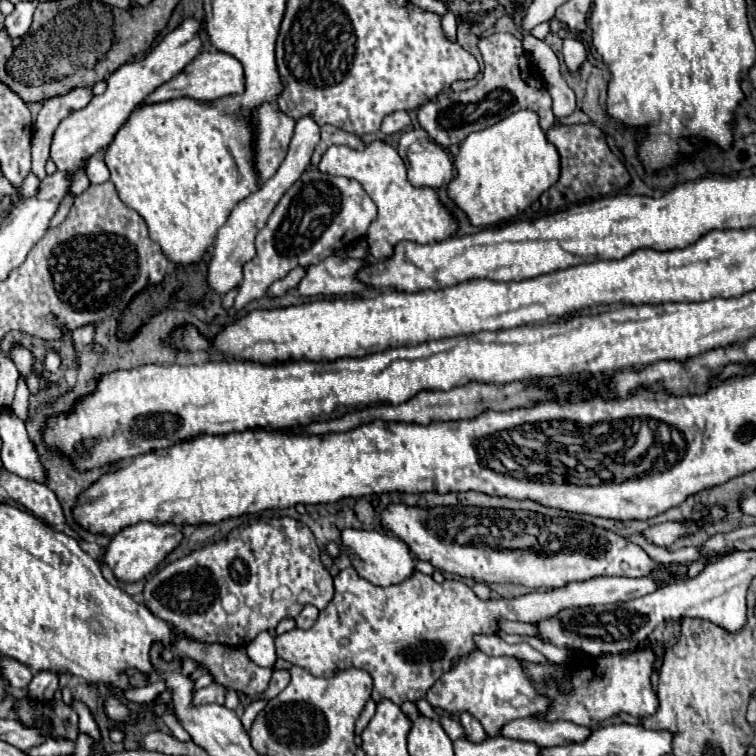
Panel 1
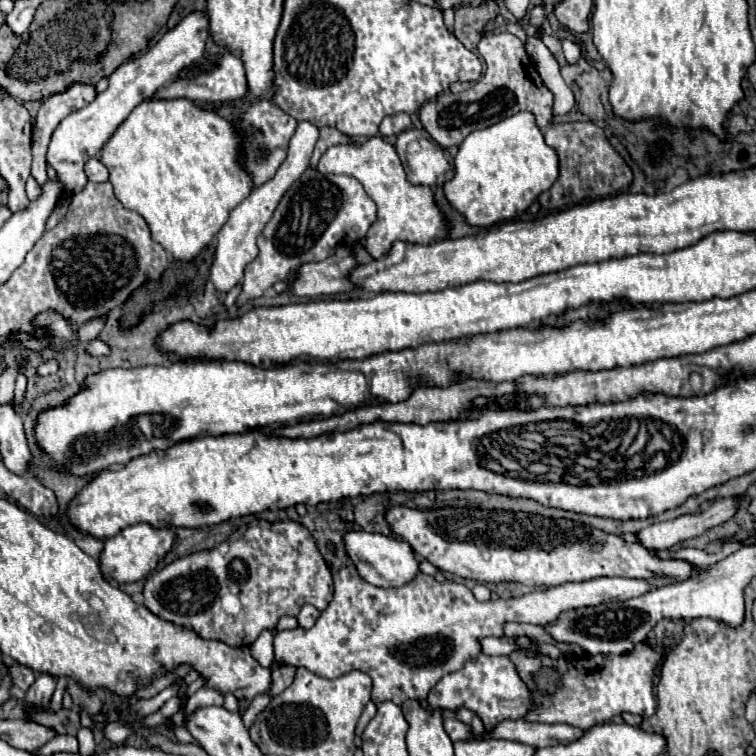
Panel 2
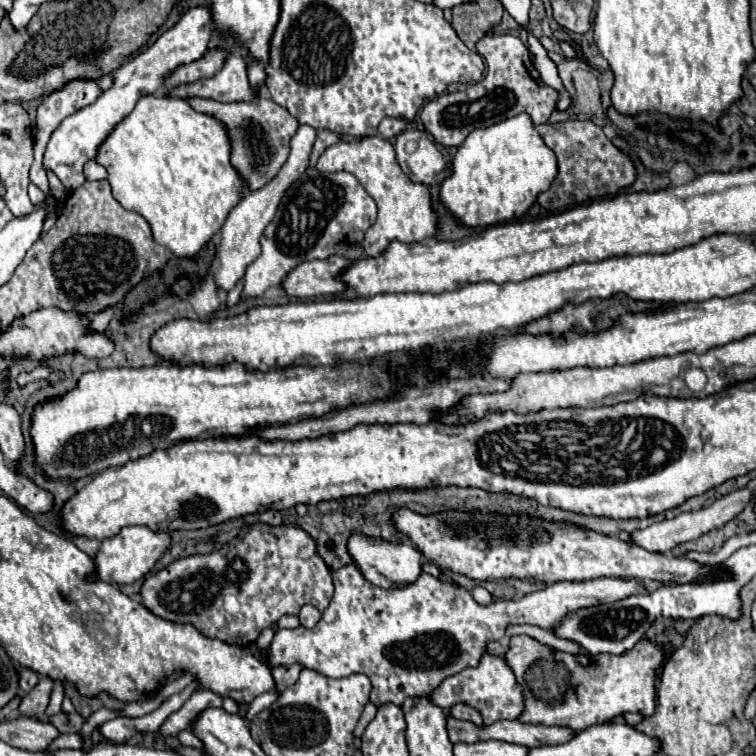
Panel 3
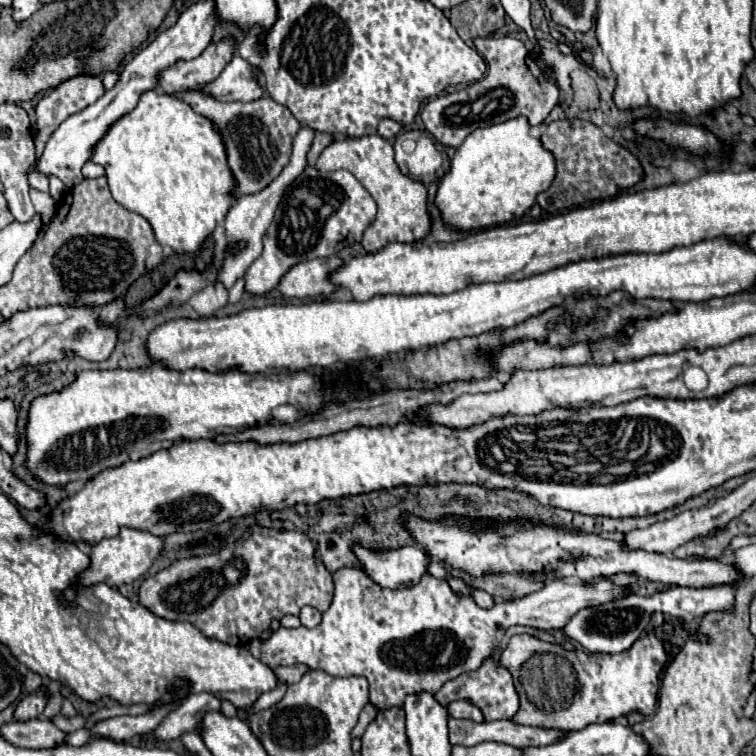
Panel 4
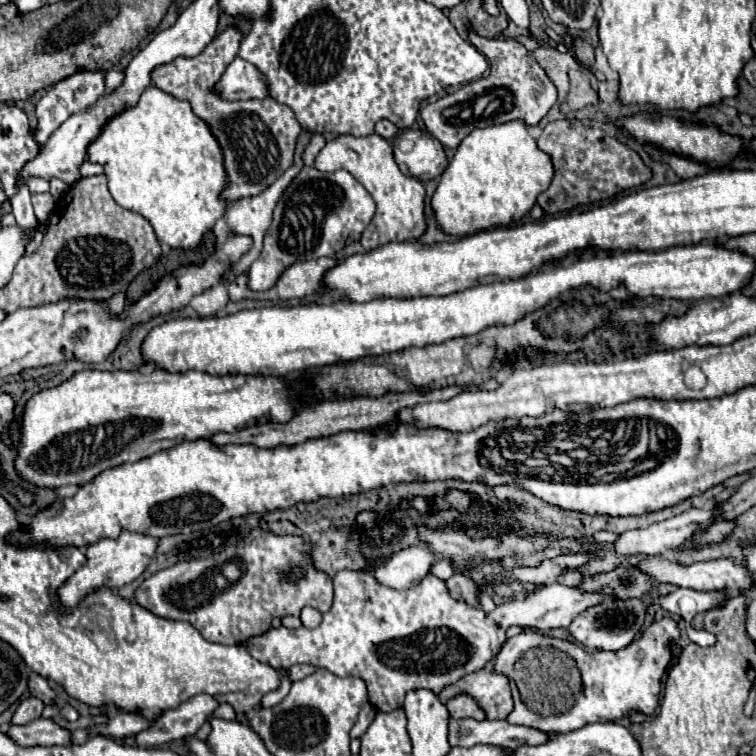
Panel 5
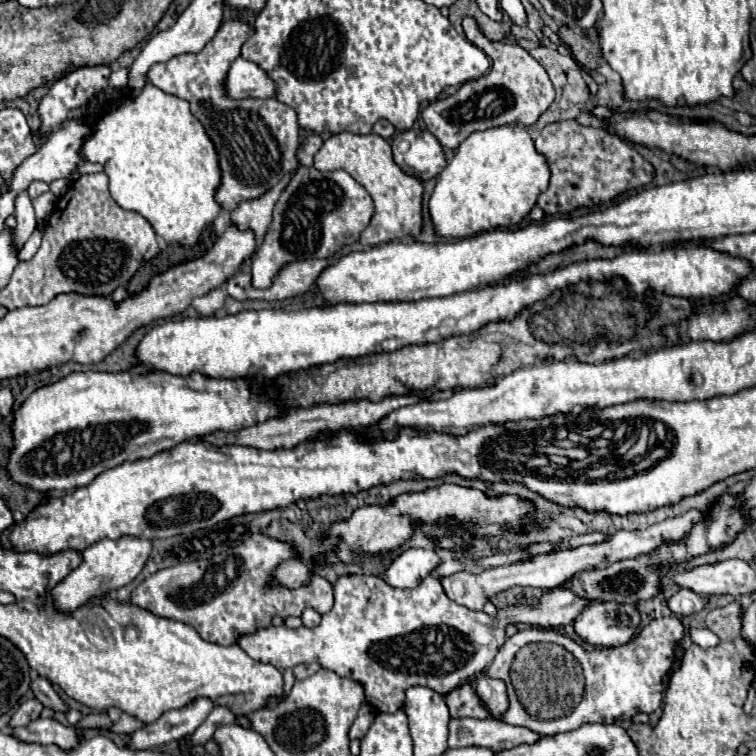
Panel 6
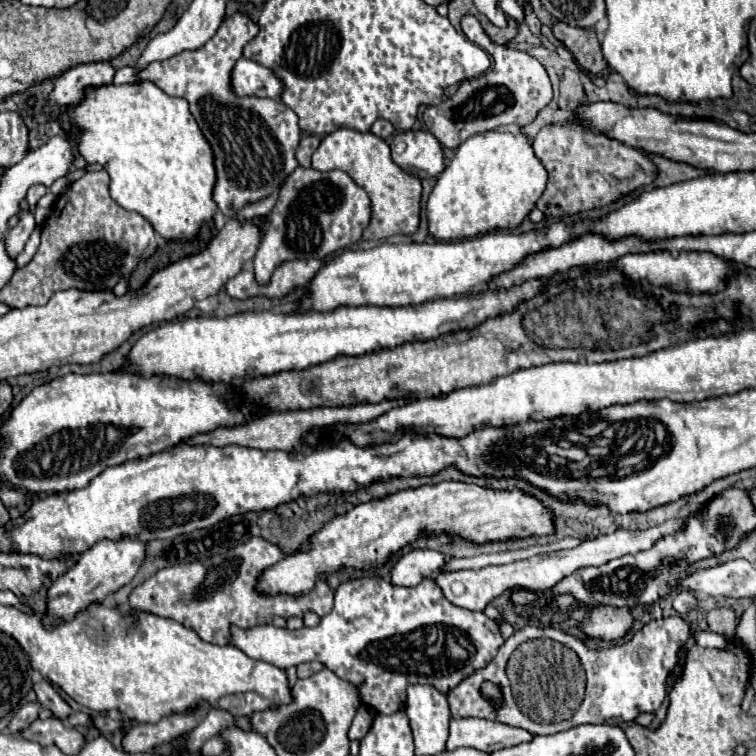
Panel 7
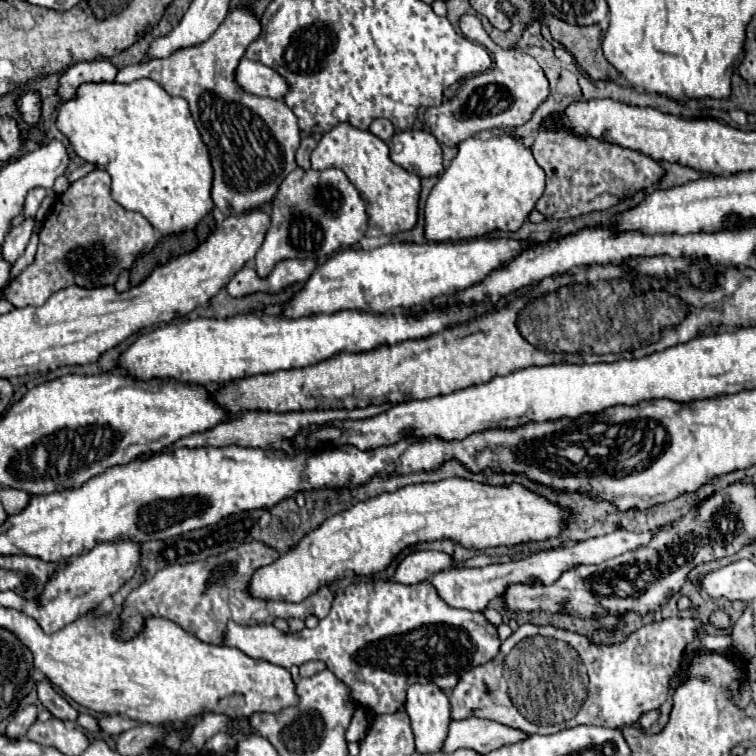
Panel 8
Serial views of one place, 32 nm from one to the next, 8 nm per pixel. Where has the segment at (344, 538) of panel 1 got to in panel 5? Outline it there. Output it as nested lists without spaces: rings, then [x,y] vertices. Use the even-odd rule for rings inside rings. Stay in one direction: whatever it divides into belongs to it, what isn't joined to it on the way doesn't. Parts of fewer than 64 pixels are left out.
[[[410,546],[392,554],[384,562],[370,562],[374,566],[374,578],[388,588],[412,588],[416,586],[436,562],[428,548]]]

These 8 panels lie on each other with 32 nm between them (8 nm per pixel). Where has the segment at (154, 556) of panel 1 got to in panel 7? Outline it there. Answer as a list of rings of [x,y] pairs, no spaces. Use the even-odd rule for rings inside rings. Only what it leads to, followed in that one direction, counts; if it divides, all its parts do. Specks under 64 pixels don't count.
[[[122,538],[116,542],[100,540],[98,544],[82,552],[76,560],[76,566],[72,566],[66,574],[54,580],[54,584],[48,588],[48,616],[44,618],[44,624],[50,628],[56,622],[72,620],[80,610],[88,608],[92,602],[102,602],[108,594],[126,586],[140,570],[146,558],[146,548],[148,544],[142,540]]]

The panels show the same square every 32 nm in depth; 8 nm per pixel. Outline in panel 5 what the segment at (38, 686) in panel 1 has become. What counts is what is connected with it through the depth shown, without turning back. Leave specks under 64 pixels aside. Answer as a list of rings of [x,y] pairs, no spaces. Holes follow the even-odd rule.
[[[30,696],[24,702],[20,702],[20,706],[16,708],[16,712],[12,716],[12,724],[28,724],[28,722],[40,718],[42,710],[44,710],[44,702]]]

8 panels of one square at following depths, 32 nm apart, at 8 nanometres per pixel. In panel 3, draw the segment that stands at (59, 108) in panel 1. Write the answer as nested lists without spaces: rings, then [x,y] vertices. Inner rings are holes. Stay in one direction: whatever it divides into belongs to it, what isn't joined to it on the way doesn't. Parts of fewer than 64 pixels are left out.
[[[72,80],[72,82],[68,82],[64,88],[52,92],[52,94],[48,94],[48,96],[44,96],[42,104],[38,106],[38,116],[36,116],[34,162],[32,162],[32,168],[30,168],[30,180],[32,180],[40,190],[48,192],[48,178],[46,178],[46,170],[44,170],[44,164],[42,164],[42,156],[44,156],[44,150],[46,150],[46,144],[48,144],[52,132],[58,128],[58,124],[60,124],[66,116],[70,116],[70,114],[82,110],[84,106],[92,104],[98,96],[100,96],[100,88],[98,88],[98,84],[96,84],[94,80]]]

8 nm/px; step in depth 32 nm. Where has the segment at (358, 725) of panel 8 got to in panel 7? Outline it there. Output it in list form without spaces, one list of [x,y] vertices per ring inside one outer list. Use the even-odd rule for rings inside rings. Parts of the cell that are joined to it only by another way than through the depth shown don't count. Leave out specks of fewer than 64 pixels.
[[[362,704],[358,708],[358,714],[350,726],[350,732],[348,732],[348,738],[350,740],[362,740],[368,732],[368,728],[372,726],[372,720],[374,720],[374,714],[372,714],[372,708],[368,708],[366,704]]]

